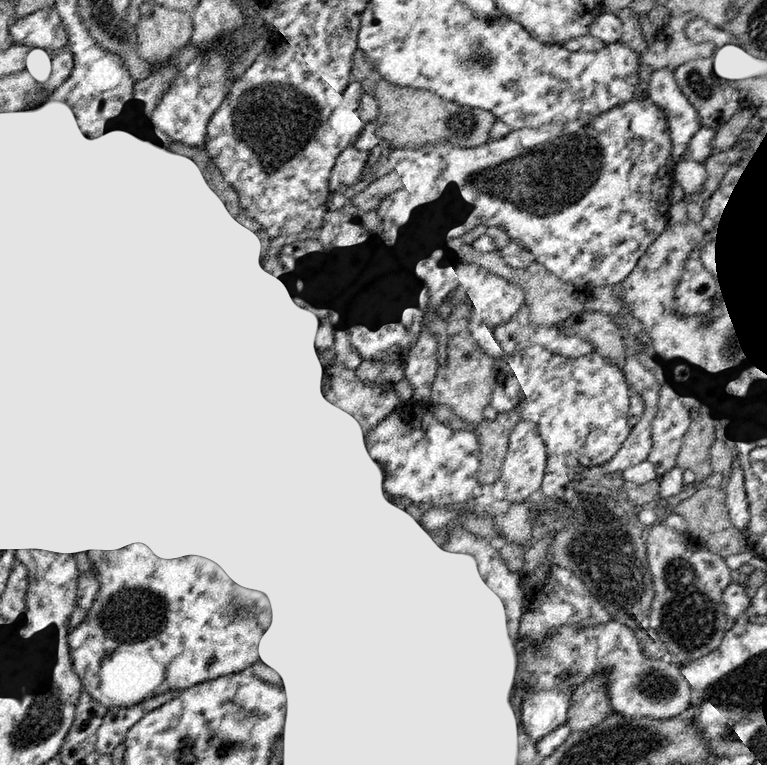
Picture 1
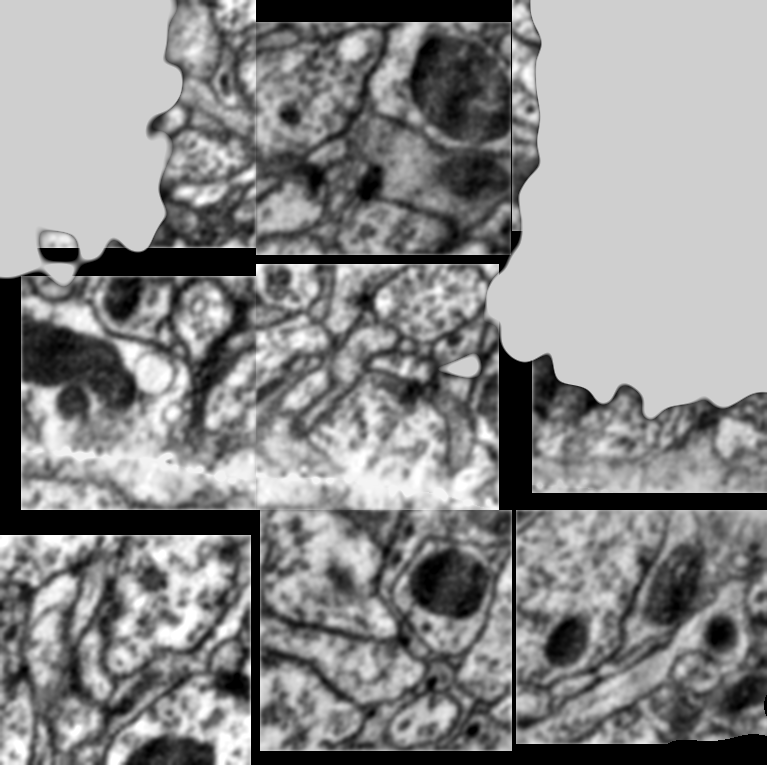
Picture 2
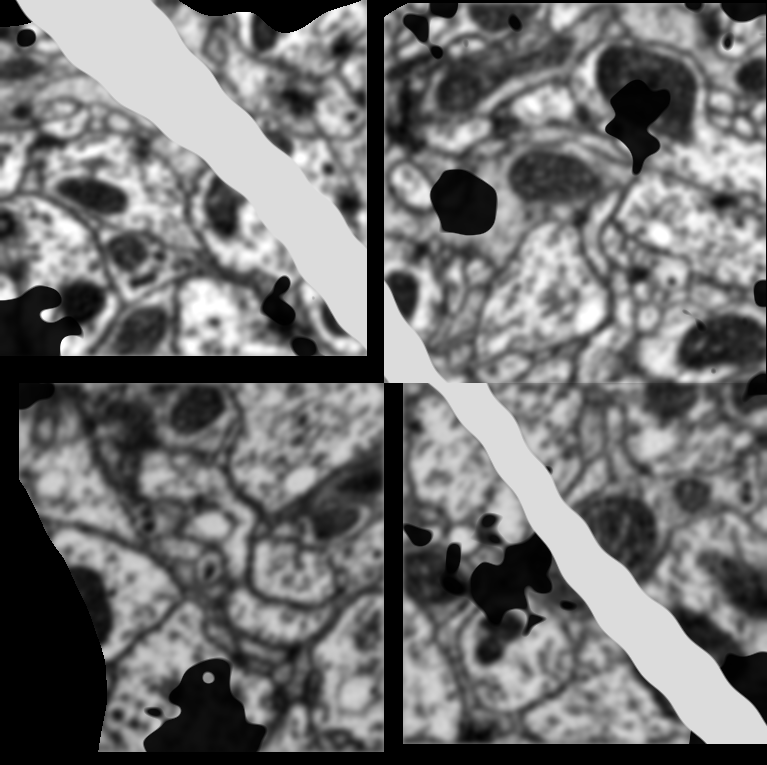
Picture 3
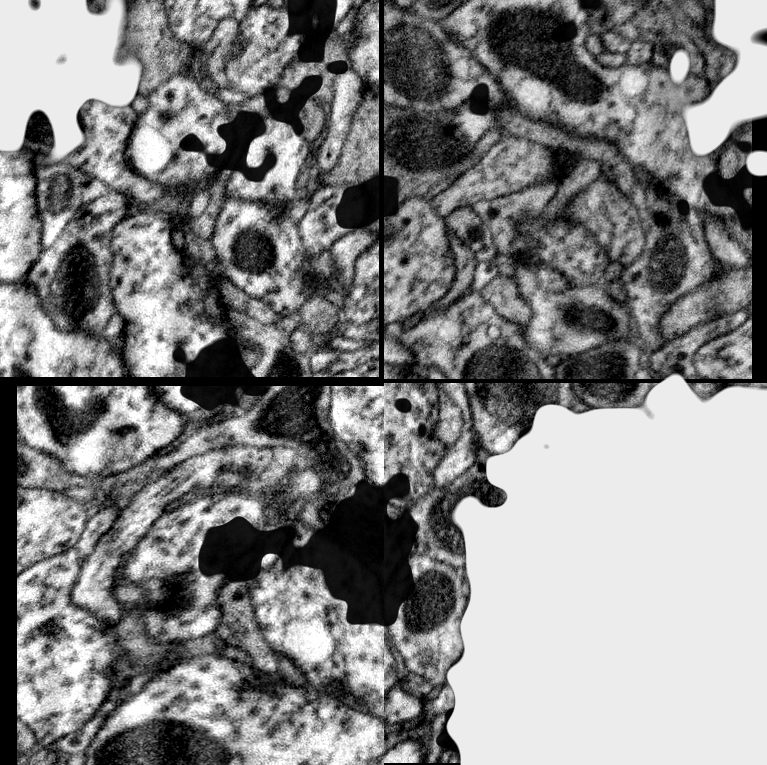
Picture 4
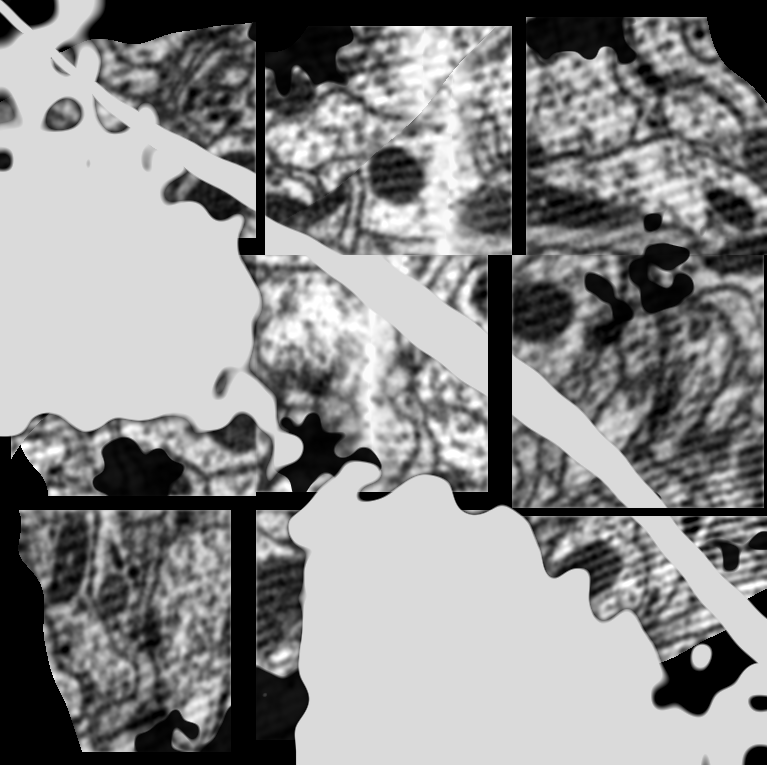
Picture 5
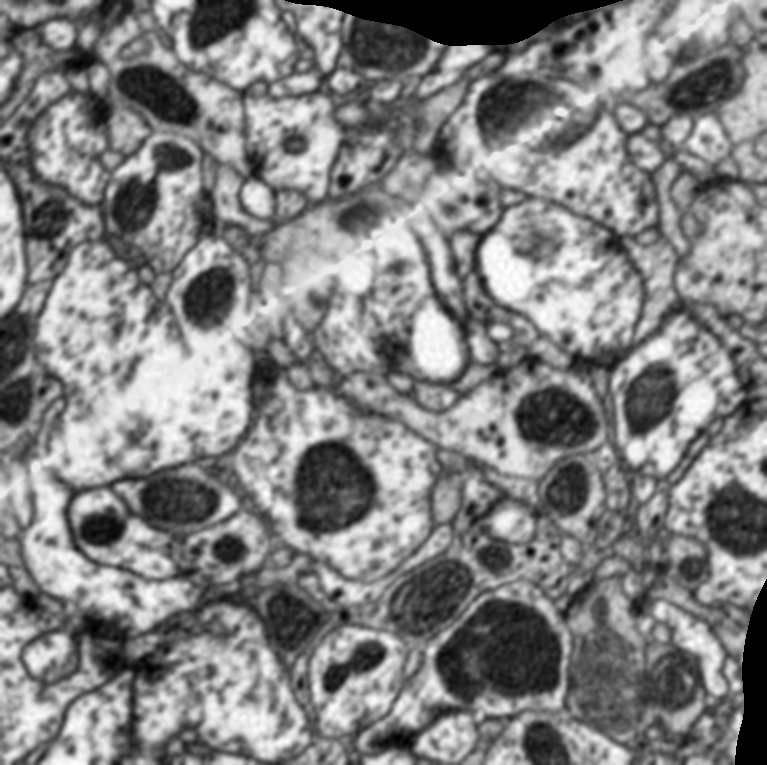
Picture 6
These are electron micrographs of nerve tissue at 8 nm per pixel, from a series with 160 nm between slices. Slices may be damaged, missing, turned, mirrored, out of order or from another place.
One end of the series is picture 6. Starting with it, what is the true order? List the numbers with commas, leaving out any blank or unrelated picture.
6, 3, 4, 2, 5, 1

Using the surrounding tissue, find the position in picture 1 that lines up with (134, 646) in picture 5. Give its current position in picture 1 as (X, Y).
(679, 216)

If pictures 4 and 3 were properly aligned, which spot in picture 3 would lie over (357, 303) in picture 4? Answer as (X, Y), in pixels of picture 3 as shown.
(487, 341)

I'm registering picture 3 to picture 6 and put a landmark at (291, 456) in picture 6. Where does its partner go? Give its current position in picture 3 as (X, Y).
(435, 441)

